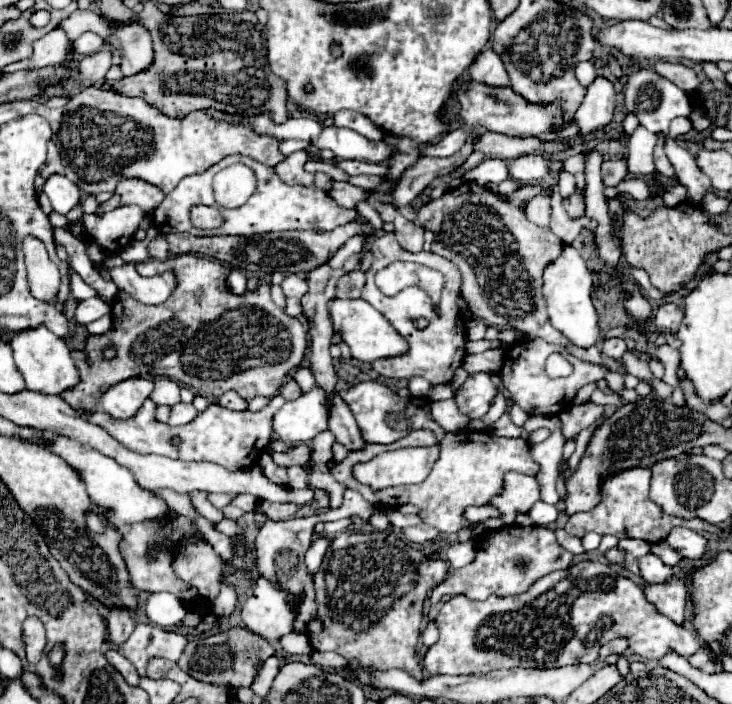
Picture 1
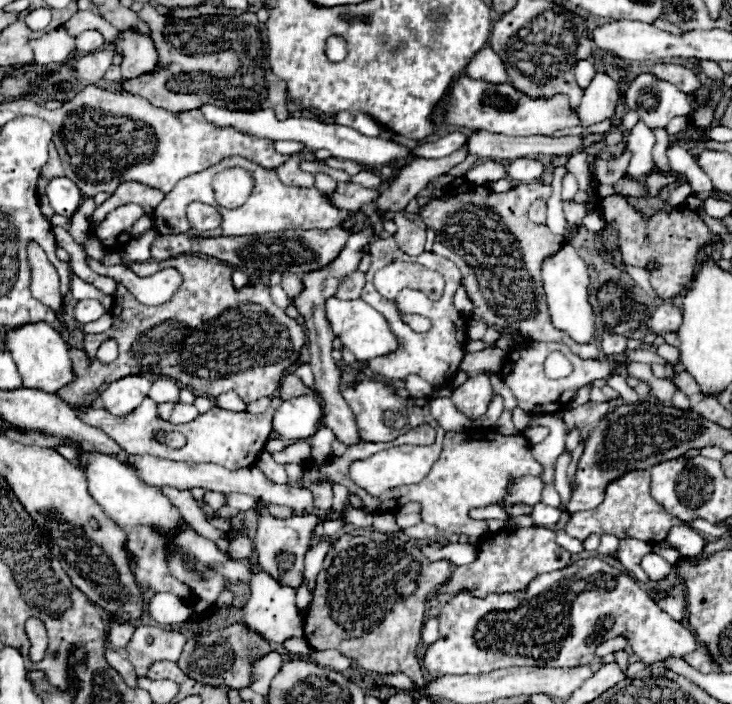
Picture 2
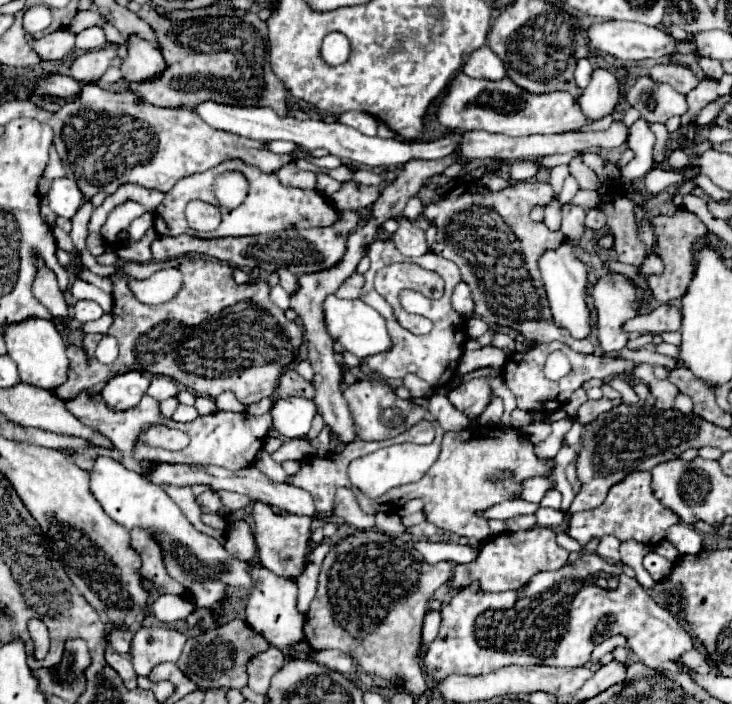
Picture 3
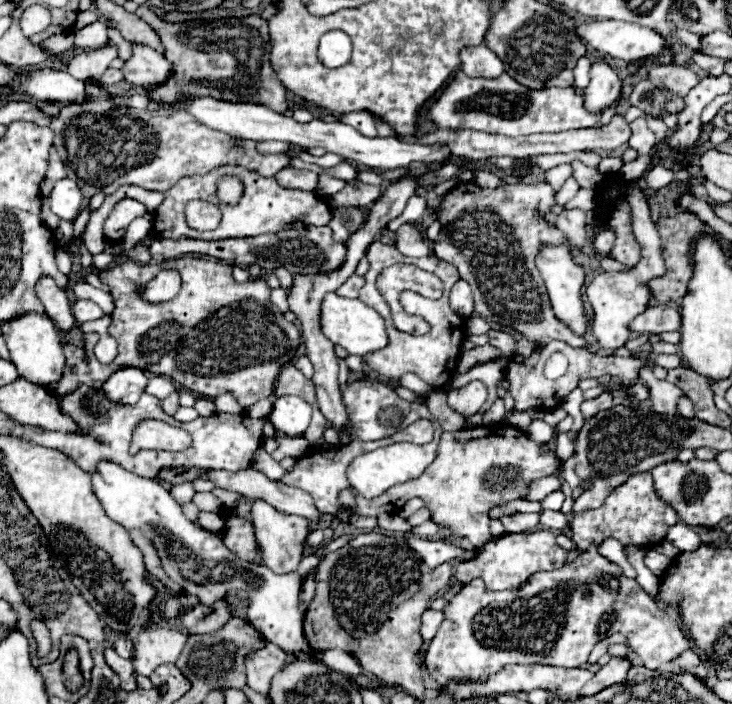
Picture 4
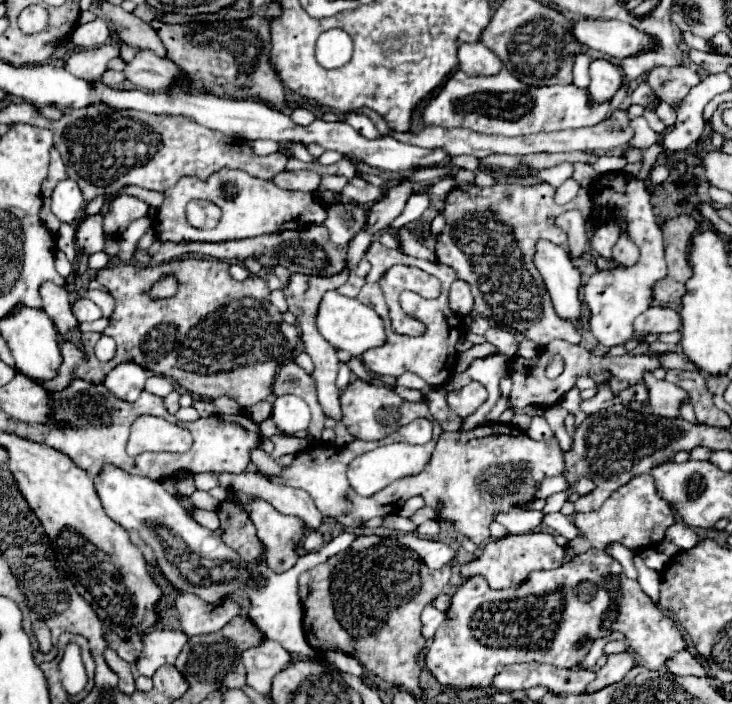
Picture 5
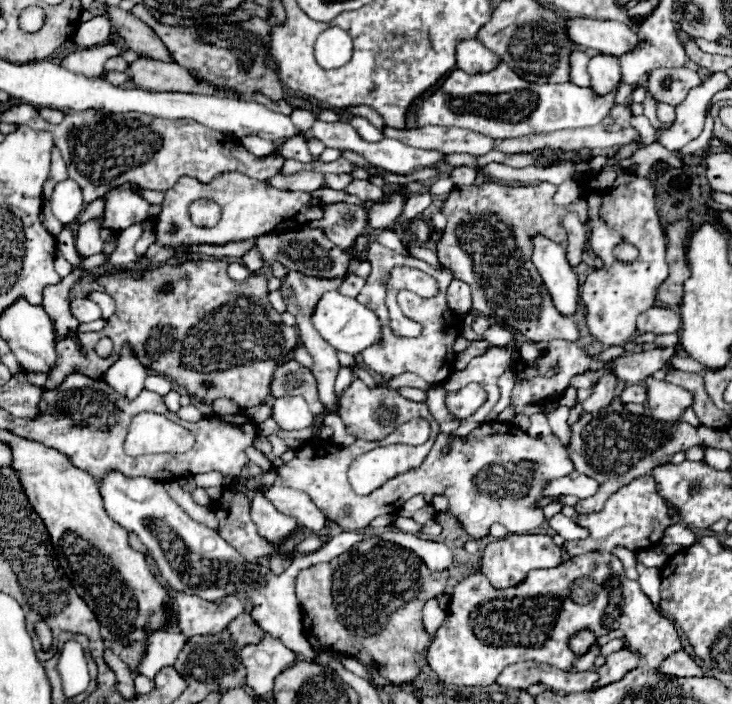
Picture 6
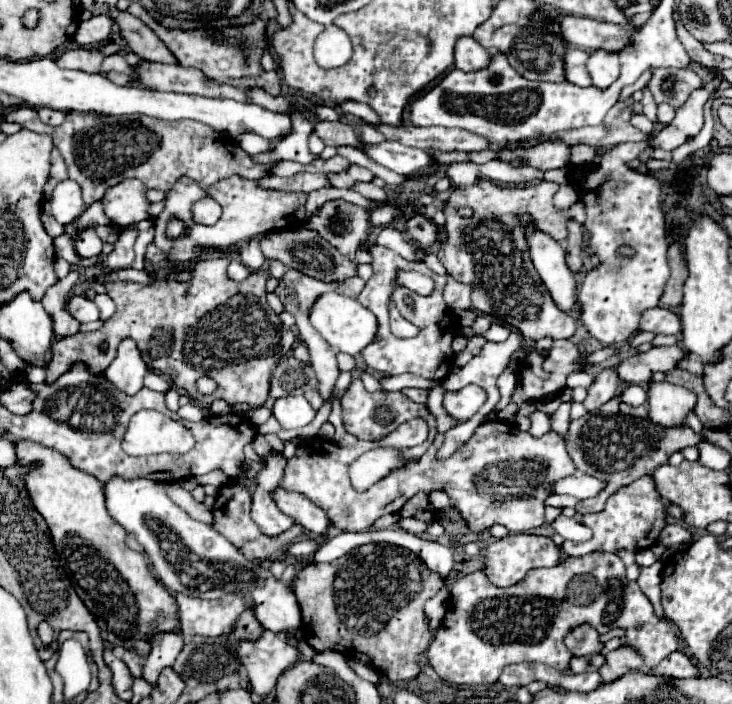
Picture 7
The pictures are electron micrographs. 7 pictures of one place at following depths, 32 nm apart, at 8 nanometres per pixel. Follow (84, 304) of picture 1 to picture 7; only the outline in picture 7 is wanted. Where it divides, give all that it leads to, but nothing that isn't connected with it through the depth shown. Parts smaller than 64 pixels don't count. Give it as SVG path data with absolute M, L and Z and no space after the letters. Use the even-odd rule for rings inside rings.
M72 296L72 298L68 300L68 304L66 304L66 310L68 310L68 314L70 314L74 320L78 320L80 324L84 324L84 322L94 322L94 320L98 320L98 316L100 316L96 304L90 302L90 300L86 300L86 298L82 298L82 296Z

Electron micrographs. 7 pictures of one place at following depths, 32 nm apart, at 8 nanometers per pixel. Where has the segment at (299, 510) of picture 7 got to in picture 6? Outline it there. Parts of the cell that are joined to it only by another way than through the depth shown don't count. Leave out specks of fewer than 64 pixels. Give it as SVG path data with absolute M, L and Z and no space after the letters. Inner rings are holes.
M276 484L266 490L266 496L272 500L272 504L282 514L294 516L302 528L312 530L312 532L320 532L326 526L324 512L318 506L314 506L314 502L308 498L308 494Z

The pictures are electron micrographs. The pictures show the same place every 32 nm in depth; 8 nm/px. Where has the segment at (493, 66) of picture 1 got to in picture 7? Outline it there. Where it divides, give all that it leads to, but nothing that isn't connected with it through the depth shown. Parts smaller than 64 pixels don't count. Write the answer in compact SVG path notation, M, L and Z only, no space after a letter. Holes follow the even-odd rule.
M460 36L454 46L454 66L460 70L476 70L488 64L490 52L470 36Z

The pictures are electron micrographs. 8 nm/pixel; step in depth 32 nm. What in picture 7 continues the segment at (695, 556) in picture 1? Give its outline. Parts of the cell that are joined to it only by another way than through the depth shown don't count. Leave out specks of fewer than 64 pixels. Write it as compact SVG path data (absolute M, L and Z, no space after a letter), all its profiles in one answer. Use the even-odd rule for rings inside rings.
M676 522L666 524L660 532L660 538L658 538L658 542L664 544L664 546L676 546L680 542L690 542L690 540L692 540L692 534Z

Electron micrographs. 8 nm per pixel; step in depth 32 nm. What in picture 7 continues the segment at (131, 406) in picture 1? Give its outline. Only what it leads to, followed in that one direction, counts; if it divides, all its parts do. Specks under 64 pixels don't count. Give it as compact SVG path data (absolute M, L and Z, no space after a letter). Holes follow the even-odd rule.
M124 338L116 348L116 358L104 370L104 376L126 394L136 394L142 388L142 380L148 368L140 356L140 350L134 340Z

